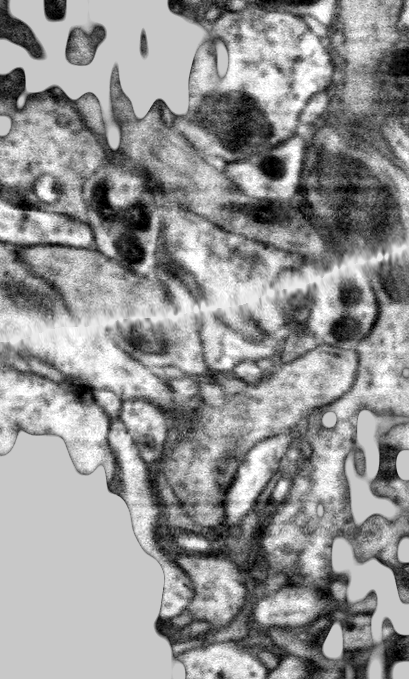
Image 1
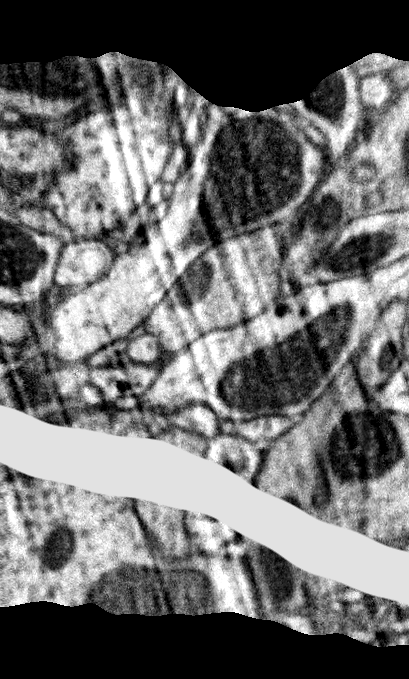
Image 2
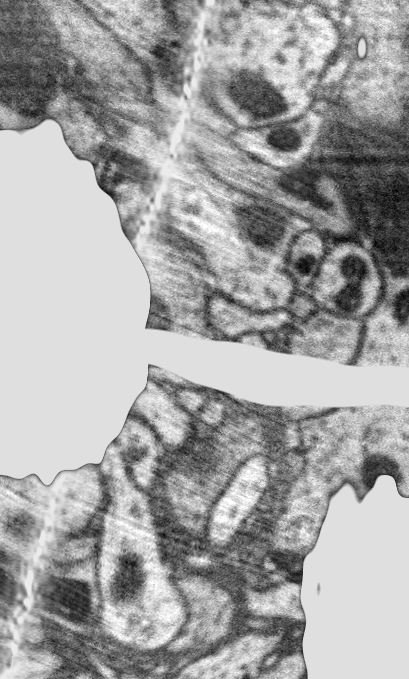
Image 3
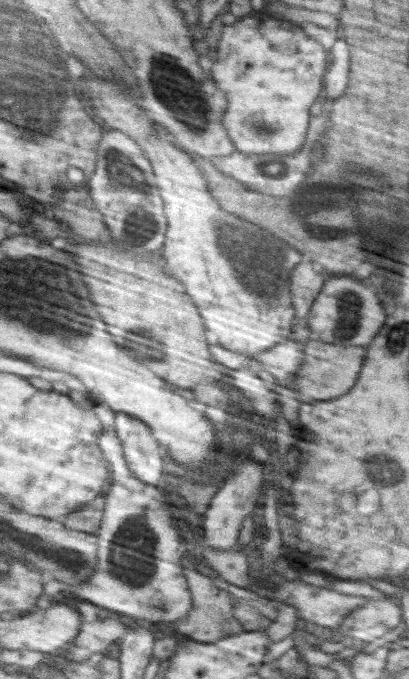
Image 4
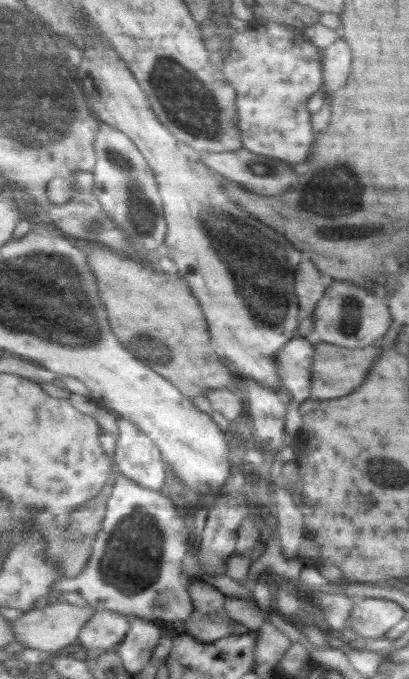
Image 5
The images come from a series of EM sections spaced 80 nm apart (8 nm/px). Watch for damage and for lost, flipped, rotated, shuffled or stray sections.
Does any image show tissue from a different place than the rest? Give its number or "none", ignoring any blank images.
none

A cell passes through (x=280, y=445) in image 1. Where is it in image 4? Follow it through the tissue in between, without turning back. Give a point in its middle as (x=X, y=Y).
(x=233, y=503)

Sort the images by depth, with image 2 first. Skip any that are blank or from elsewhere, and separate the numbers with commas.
2, 5, 4, 3, 1

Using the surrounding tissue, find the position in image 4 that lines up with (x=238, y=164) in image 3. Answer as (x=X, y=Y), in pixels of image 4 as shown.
(x=231, y=194)

